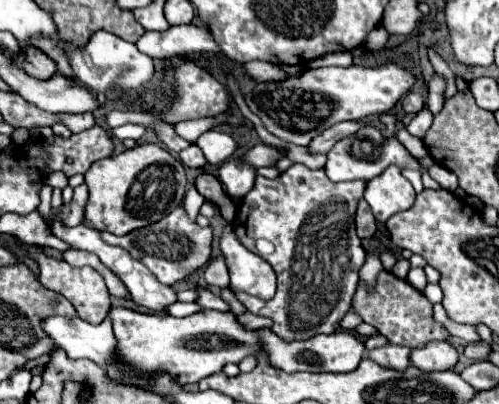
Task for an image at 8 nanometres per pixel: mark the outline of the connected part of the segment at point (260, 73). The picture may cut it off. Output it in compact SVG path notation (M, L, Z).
M247 62L245 70L251 78L255 78L257 82L269 82L269 80L287 80L291 78L287 72L279 70L279 66L271 64L271 62Z

